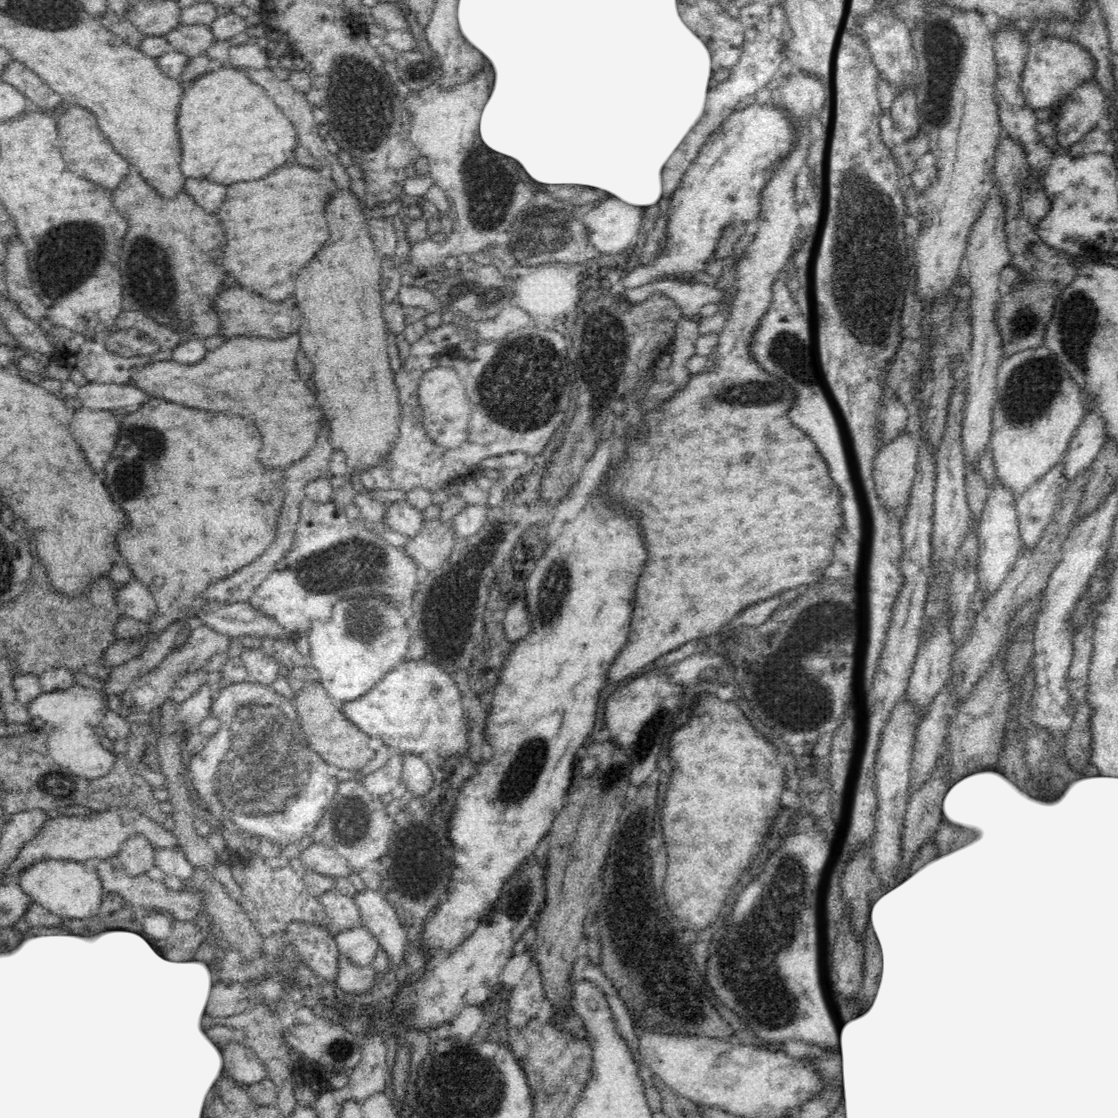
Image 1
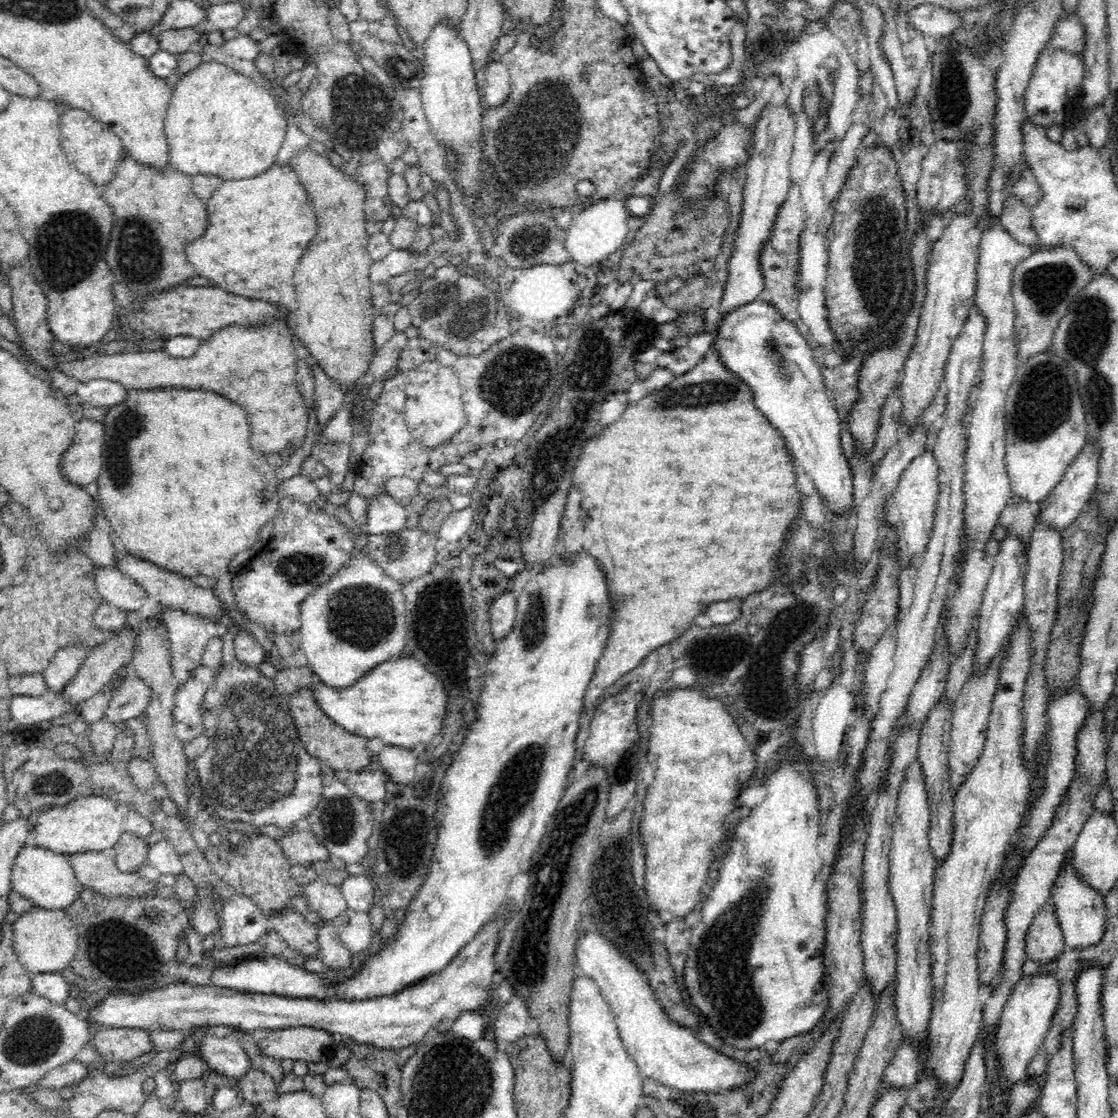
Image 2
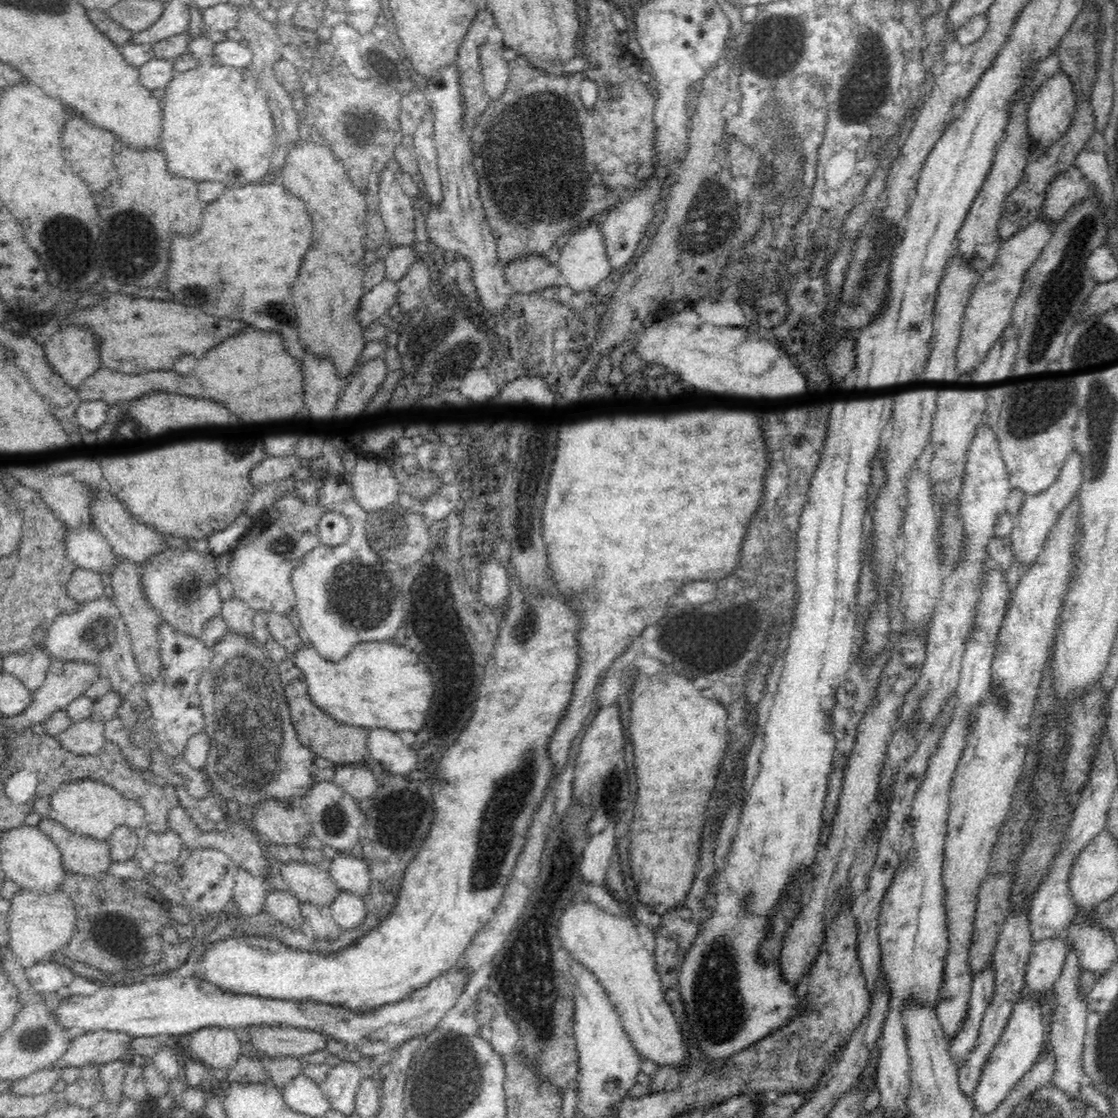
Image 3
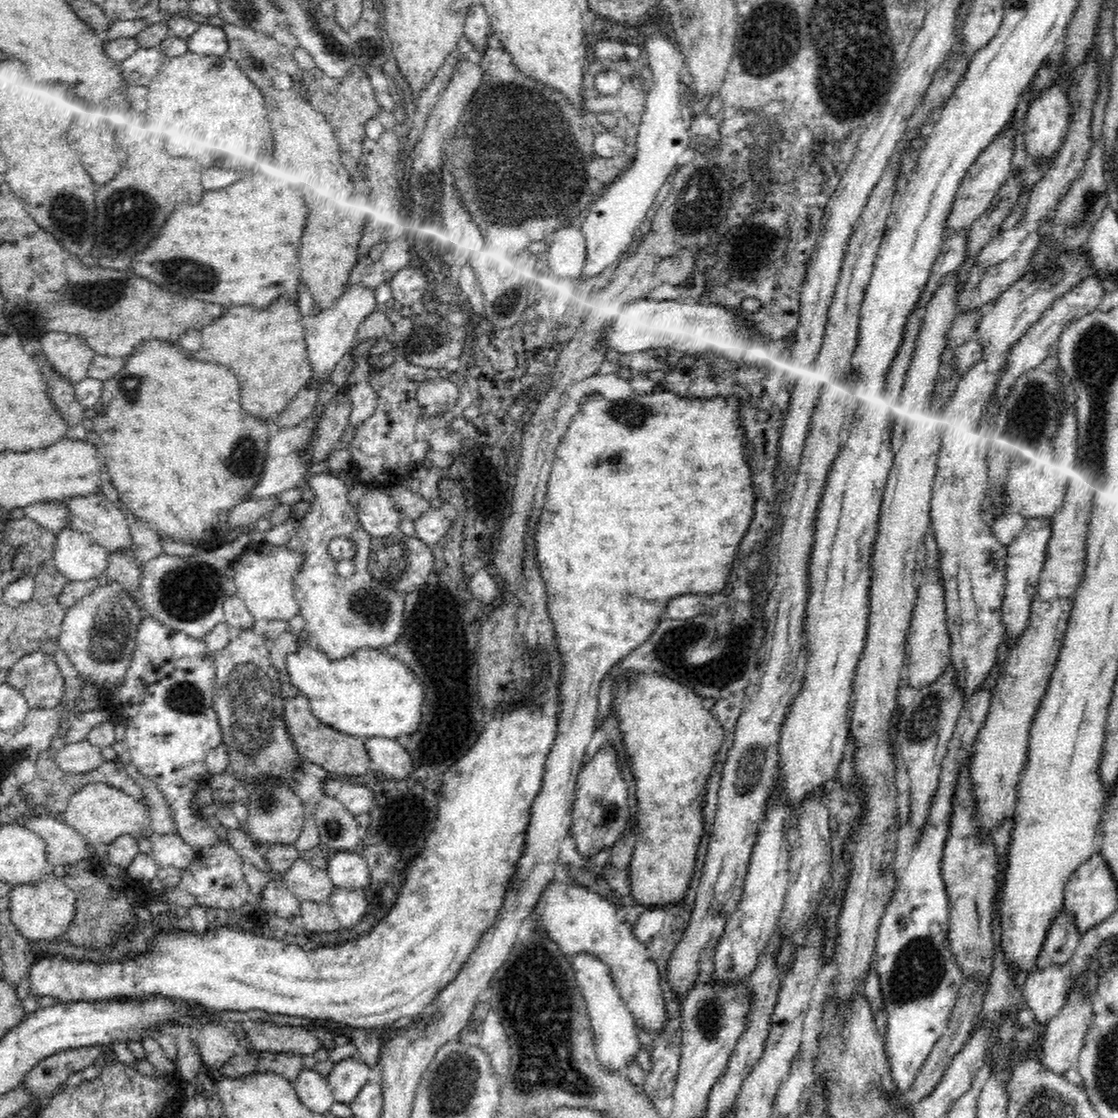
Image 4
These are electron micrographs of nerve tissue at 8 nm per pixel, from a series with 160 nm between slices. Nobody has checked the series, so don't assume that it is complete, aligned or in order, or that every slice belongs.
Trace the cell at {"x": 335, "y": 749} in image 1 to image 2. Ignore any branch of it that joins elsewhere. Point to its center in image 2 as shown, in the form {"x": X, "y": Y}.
{"x": 322, "y": 738}

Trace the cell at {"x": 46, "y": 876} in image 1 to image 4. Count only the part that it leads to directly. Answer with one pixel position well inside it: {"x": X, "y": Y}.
{"x": 13, "y": 854}

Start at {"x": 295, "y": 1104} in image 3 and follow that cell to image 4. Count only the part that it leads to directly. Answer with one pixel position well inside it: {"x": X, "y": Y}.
{"x": 314, "y": 1090}

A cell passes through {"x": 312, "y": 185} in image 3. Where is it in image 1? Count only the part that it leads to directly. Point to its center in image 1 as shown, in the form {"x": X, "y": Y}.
{"x": 343, "y": 331}

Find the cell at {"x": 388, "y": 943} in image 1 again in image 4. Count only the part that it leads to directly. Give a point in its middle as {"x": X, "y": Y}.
{"x": 349, "y": 869}

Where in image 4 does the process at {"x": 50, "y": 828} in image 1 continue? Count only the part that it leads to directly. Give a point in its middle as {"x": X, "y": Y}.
{"x": 100, "y": 812}

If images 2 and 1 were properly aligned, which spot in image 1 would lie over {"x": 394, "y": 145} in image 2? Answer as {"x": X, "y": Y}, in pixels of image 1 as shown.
{"x": 400, "y": 145}

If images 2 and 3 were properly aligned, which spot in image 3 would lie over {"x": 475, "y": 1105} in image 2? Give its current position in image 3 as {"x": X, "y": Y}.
{"x": 475, "y": 1103}

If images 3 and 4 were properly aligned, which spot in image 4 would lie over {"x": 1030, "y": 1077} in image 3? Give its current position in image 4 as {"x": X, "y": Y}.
{"x": 1037, "y": 1081}

